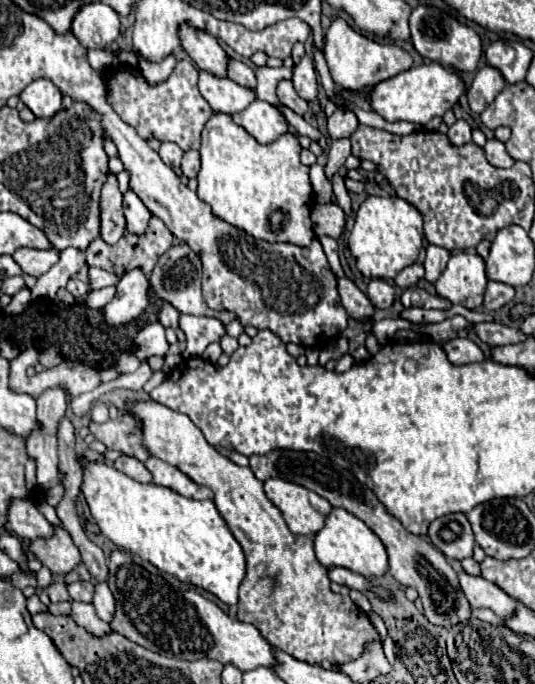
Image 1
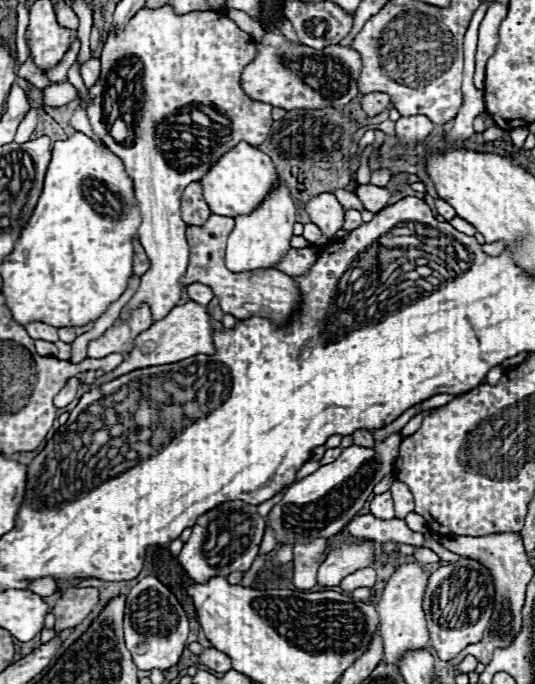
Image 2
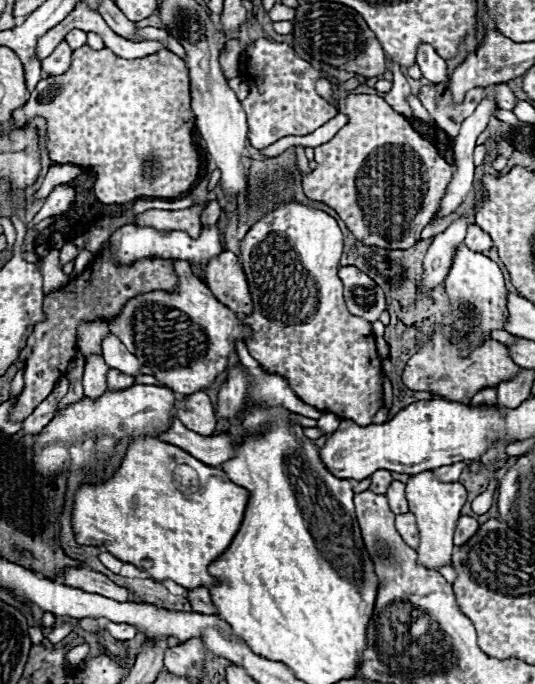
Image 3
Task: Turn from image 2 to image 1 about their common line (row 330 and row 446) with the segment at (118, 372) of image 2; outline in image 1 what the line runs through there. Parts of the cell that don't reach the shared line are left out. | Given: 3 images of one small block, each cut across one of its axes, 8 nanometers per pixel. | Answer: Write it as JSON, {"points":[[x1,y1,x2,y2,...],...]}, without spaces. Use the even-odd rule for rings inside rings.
{"points":[[134,400,126,402,124,410,136,420,140,420,142,426,142,440,144,448,148,450,150,456,160,458,162,462,168,462,182,470,190,480,196,484,208,486,214,492,214,504,222,518,226,520,228,528,232,530,234,538,242,546,246,554,246,578,240,586,240,602,238,602,238,620,254,624,260,634,278,650,294,656,296,660,308,662,308,664,320,664,322,660,328,660,330,664,346,664,348,660,356,660,360,652,364,652,364,644,368,640,376,640,378,632,372,626,370,618,350,600,350,596,334,594,330,590,330,580,326,576,326,568,316,560,314,554,314,544,312,536,302,536,302,534,292,534,290,528,286,526,282,512,268,500,264,494,262,482,252,474,250,468,242,468,234,464,230,458,220,454,214,446,210,446,200,432,196,424,182,412,170,410,168,406,154,402,154,400]]}

